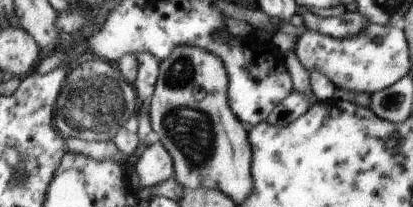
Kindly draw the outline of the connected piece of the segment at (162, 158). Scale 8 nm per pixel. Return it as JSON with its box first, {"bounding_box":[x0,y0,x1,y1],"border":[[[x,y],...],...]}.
{"bounding_box":[132,140,174,190],"border":[[[152,140],[152,146],[148,146],[140,152],[140,158],[132,166],[132,172],[136,172],[140,190],[152,188],[152,186],[160,184],[162,180],[172,178],[172,174],[174,174],[172,158],[168,156],[166,148],[158,140]]]}

